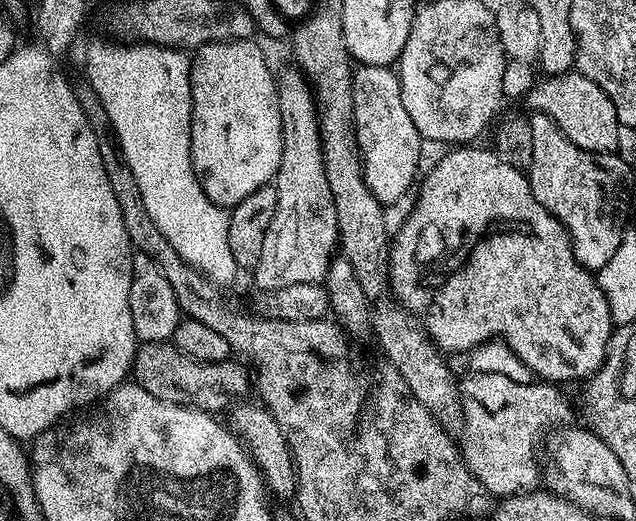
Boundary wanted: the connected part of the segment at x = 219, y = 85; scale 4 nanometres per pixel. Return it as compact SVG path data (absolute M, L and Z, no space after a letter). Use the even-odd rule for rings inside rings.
M255 40L243 41L215 41L209 45L202 45L195 50L192 62L192 142L190 143L190 155L192 166L196 172L196 178L200 181L202 191L214 202L215 205L231 207L242 203L246 195L250 195L256 189L261 189L275 178L280 160L282 159L282 147L284 146L284 116L280 113L282 102L279 99L277 78L272 78L272 69L264 58L264 53L255 45Z

